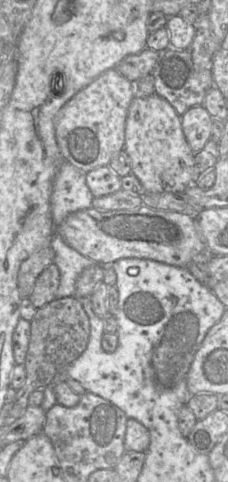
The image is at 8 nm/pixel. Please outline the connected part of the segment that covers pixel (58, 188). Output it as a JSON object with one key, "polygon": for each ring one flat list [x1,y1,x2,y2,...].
{"polygon":[[64,160,55,176,50,197,55,229,69,214,91,208,93,198,86,183,86,173]]}

